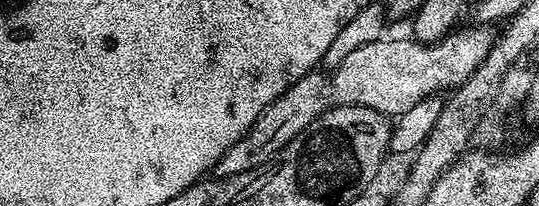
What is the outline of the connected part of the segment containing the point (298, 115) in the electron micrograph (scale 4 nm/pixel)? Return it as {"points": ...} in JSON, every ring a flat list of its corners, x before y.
{"points":[[478,23,472,24,472,26,472,29,456,28,448,33,443,40,436,41,433,45,425,45,414,39,380,39,365,43,363,47,358,47,357,51,350,52,340,65,333,69,330,74,332,77,326,77,325,74,319,73,320,71,308,73,300,81,293,83,293,87,286,89,256,119,245,137,242,137,233,147,229,147,229,151,216,163,213,170,214,176,219,179,232,177,238,173,253,171,264,165,265,162,273,160,275,154,280,153,301,131,305,131,305,127,309,127,311,121,317,120,322,113,327,112,334,105,369,107,373,111,385,113,388,118,394,119,405,111,409,111,409,107,421,103,421,99,442,94,444,92,442,89,447,89,446,91,458,89,473,75,473,71,477,71,477,67,481,67,481,63,489,55,491,45,494,44,496,38,496,34,488,26]]}

